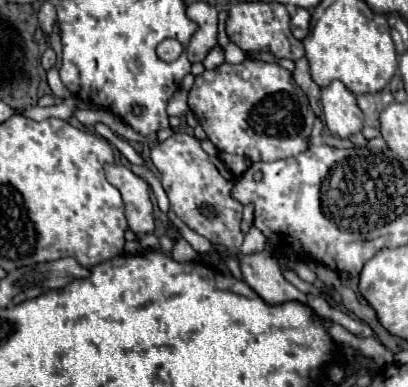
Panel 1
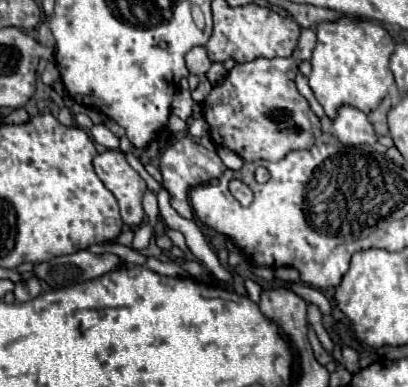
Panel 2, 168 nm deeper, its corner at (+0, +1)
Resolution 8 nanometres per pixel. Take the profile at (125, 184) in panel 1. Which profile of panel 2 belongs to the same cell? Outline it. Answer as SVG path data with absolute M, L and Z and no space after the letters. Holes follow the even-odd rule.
M107 149L93 159L93 167L103 185L115 195L121 209L121 219L129 227L141 225L145 217L141 199L147 191L147 183L127 163L125 155L119 149Z

